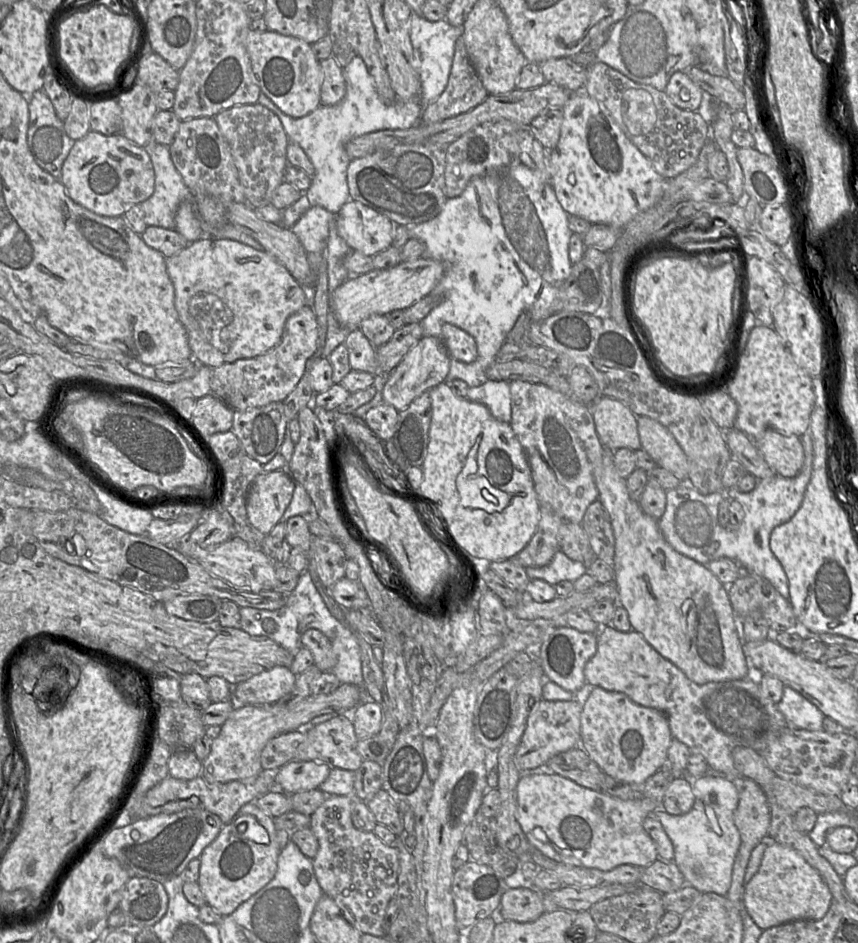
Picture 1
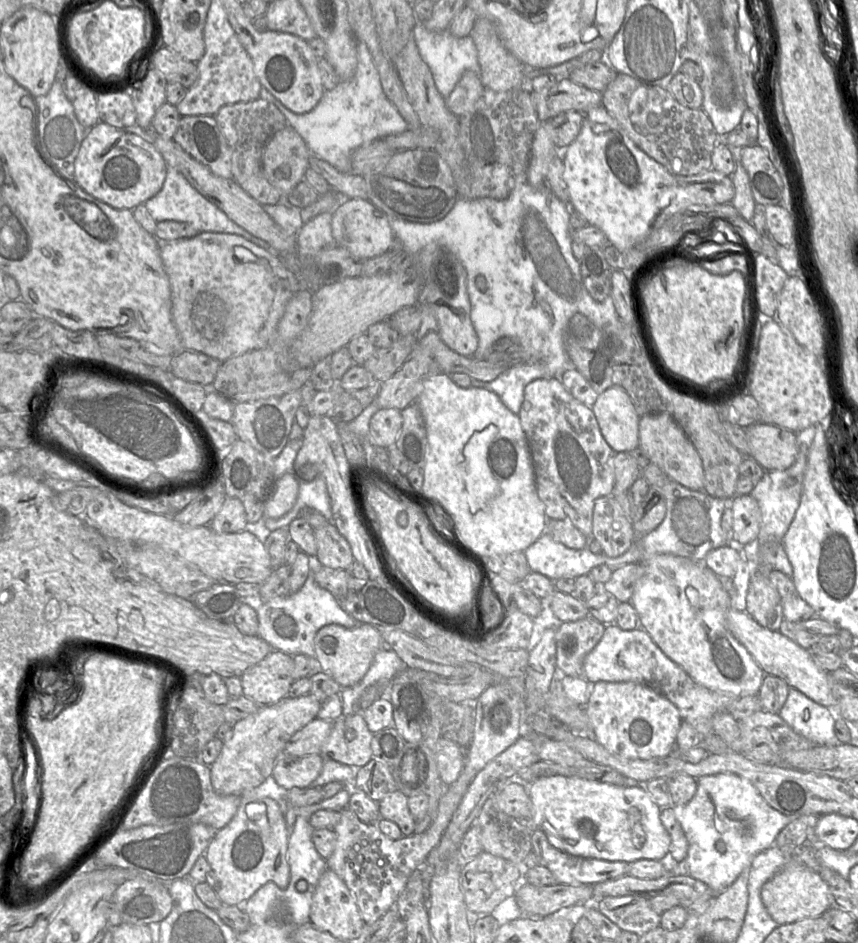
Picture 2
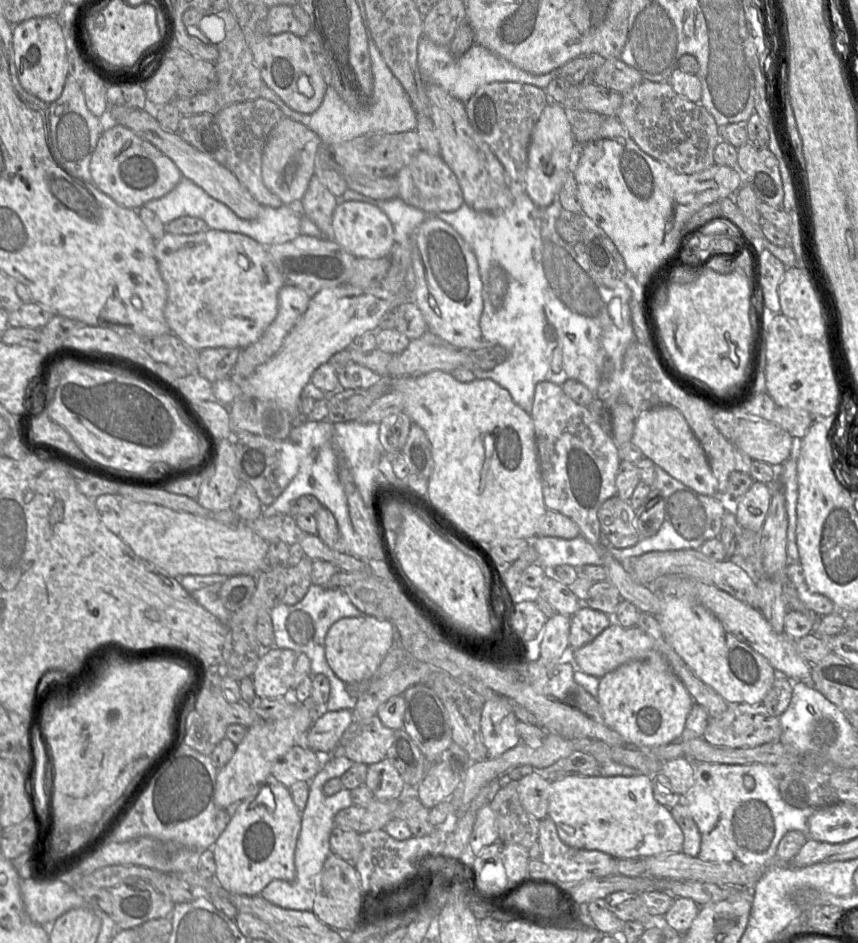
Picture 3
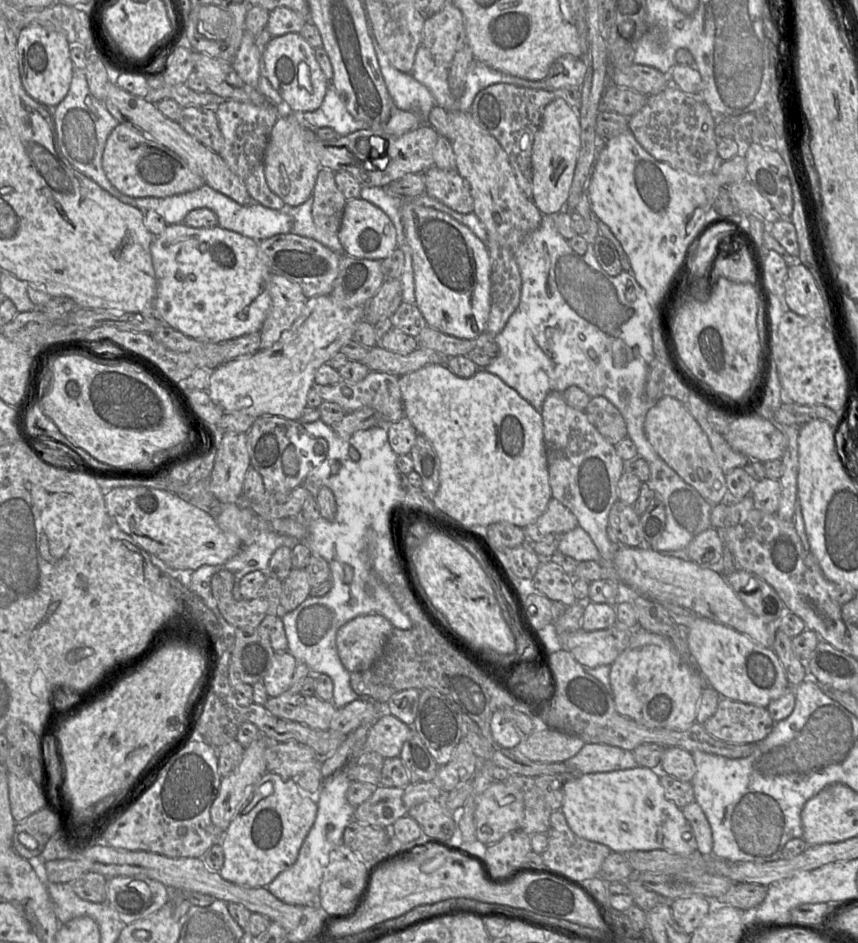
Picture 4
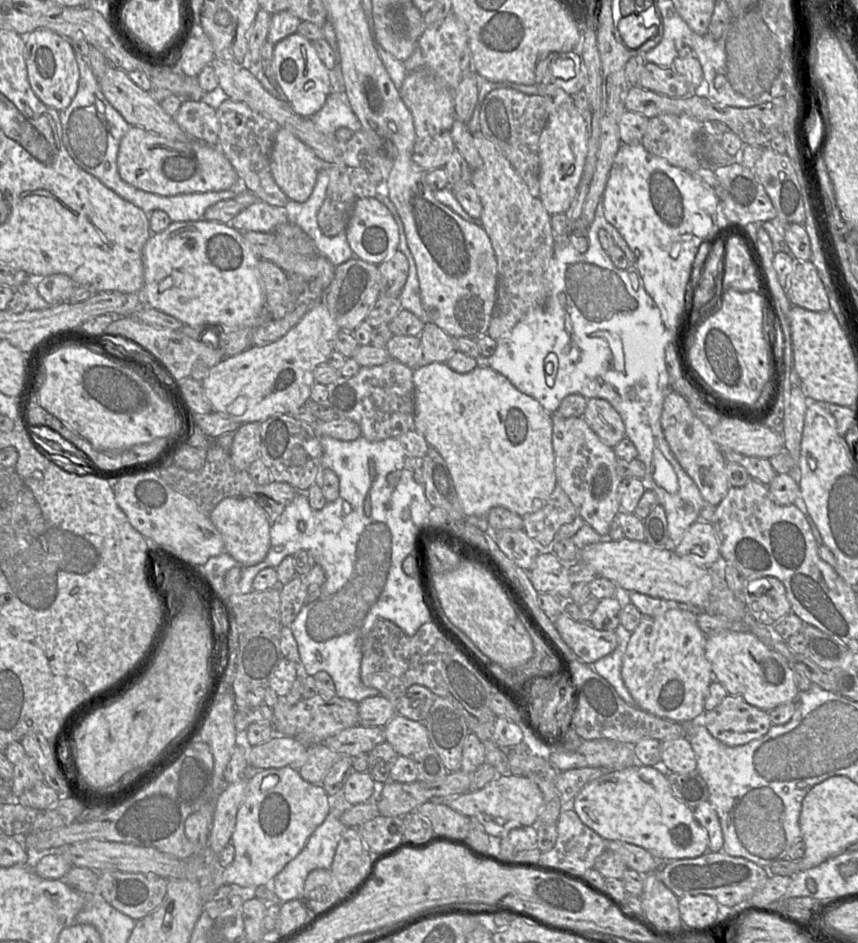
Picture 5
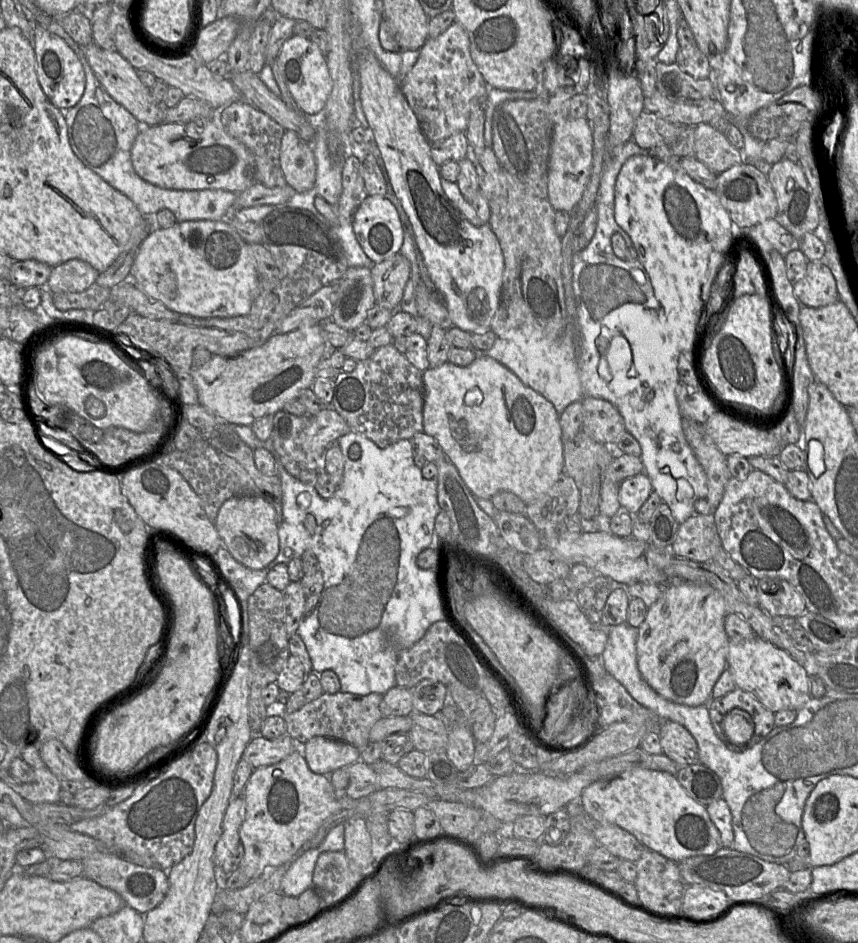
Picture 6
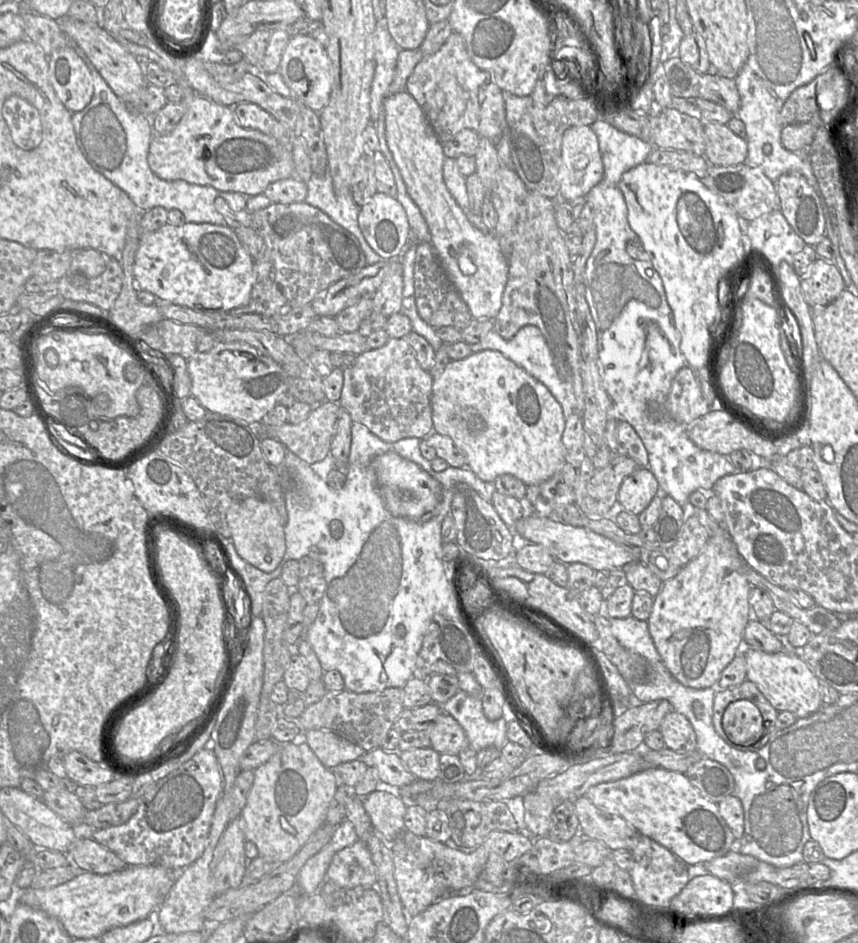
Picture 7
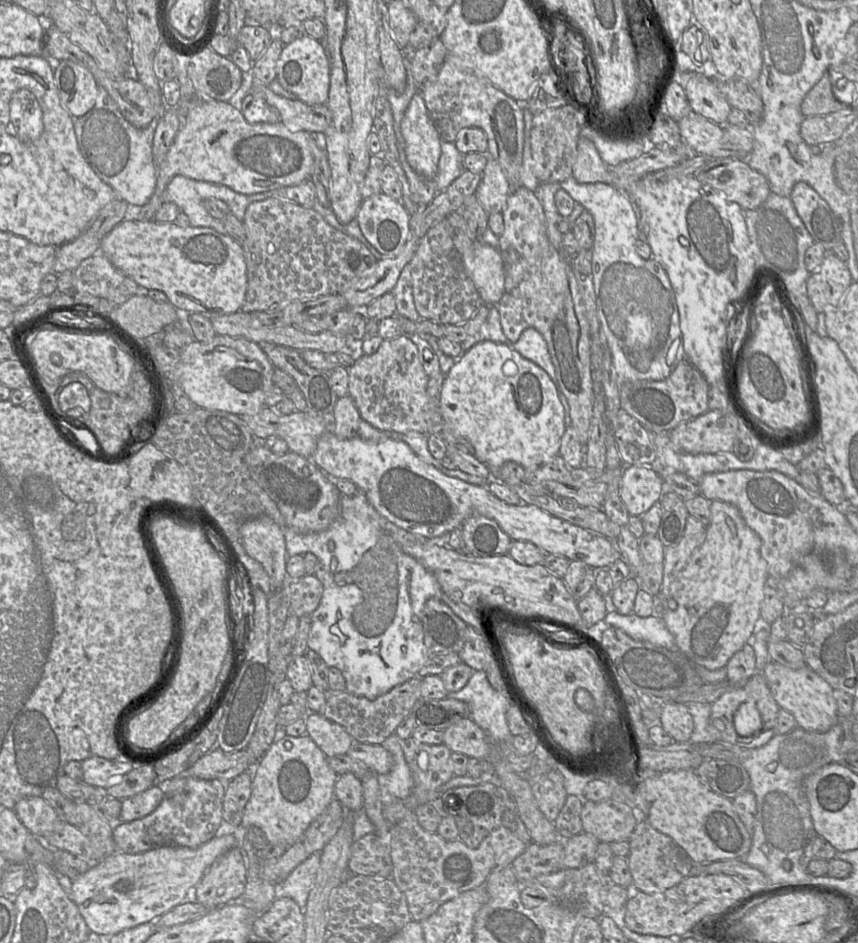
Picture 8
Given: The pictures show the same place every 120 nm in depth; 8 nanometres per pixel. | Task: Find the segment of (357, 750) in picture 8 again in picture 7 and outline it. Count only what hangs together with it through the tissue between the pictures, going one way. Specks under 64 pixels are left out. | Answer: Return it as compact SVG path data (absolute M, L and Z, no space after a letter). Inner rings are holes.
M378 747L365 752L361 759L374 769L381 784L401 788L417 780L407 770L397 751L385 751Z

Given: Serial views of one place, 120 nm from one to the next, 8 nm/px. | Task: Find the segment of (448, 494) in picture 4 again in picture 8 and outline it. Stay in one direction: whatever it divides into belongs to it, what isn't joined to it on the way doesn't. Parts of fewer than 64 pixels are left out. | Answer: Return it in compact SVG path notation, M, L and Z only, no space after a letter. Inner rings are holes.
M489 340L481 341L462 353L454 366L446 374L438 404L441 414L446 423L461 437L465 438L473 447L473 455L491 470L499 470L507 461L513 461L521 465L525 470L535 469L559 454L561 438L566 430L564 421L564 407L559 399L557 389L549 375L533 362L523 358L517 351L506 344L496 343Z

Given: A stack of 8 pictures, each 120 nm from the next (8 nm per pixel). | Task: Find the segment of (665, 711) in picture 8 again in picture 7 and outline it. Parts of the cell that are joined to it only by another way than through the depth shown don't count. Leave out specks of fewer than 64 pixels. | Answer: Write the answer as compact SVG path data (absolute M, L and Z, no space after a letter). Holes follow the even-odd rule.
M674 710L669 712L663 718L659 730L666 748L679 753L697 750L694 729L683 714Z

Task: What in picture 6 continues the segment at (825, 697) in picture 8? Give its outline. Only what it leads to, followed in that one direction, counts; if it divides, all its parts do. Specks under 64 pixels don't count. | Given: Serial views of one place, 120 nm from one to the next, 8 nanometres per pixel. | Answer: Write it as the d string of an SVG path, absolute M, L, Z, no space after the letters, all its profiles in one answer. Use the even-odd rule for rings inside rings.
M758 637L730 642L727 668L733 675L737 688L754 695L773 713L786 709L798 711L812 698L806 670L785 651Z

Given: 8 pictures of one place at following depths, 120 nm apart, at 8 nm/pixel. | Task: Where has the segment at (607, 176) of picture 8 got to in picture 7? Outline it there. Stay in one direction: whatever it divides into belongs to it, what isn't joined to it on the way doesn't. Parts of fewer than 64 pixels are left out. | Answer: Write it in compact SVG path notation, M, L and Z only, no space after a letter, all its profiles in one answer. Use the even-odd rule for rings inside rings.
M590 126L568 128L562 138L561 165L559 168L559 198L572 202L584 198L604 176L604 167L596 134Z

